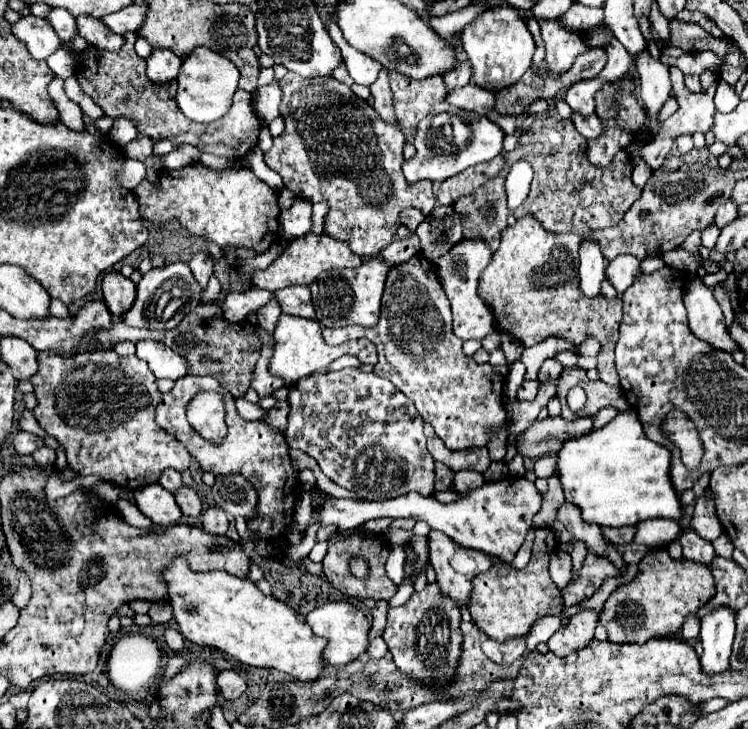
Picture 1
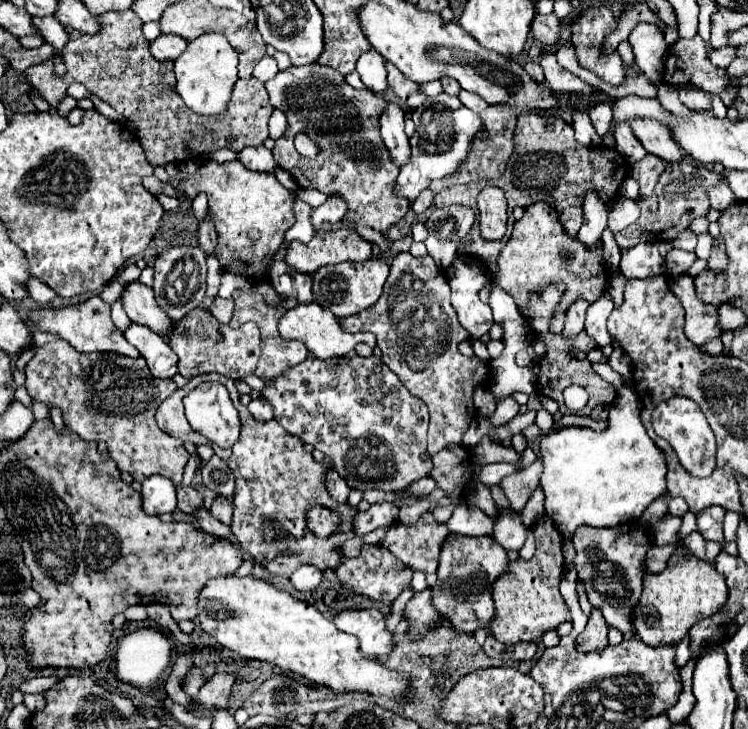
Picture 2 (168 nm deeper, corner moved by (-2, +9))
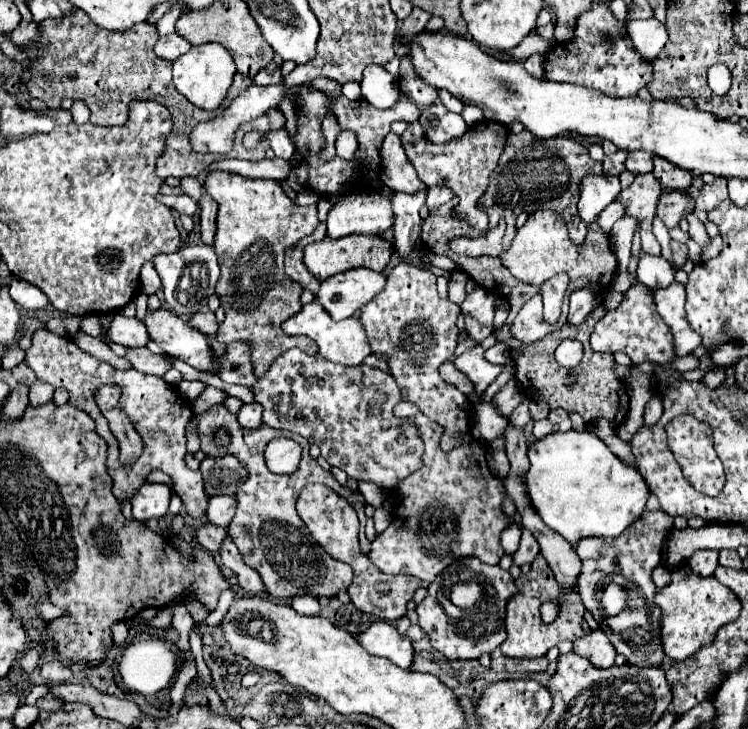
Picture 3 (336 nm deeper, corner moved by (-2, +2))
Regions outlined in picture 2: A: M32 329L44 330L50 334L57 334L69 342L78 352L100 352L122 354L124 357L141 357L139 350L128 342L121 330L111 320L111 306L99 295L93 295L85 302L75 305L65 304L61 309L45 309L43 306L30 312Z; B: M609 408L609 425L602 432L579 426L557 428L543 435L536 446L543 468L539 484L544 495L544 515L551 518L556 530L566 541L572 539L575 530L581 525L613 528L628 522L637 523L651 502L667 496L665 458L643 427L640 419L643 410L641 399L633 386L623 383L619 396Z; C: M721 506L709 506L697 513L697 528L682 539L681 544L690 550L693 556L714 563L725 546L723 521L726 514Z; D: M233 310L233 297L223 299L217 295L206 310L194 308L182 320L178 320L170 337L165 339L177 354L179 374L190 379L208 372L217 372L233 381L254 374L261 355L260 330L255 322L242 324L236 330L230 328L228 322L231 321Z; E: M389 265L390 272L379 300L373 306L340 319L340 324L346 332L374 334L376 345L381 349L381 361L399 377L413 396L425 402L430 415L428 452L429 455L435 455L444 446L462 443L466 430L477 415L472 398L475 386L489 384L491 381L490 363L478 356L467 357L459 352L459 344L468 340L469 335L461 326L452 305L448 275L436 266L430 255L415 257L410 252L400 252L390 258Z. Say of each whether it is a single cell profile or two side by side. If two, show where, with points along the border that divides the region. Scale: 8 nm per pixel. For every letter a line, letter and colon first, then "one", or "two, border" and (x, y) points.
A: one
B: one
C: two, border (696, 531), (706, 539), (716, 541), (722, 548)
D: two, border (207, 309), (217, 321), (227, 324)
E: one

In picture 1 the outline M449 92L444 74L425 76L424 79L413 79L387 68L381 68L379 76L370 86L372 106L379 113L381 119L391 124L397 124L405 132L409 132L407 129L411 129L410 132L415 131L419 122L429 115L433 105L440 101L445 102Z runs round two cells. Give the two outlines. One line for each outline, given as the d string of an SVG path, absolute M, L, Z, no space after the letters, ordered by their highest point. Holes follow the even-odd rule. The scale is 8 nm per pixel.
M381 68L379 76L370 86L372 106L379 113L381 119L396 124L393 110L393 94L390 88L389 69Z
M389 71L390 88L393 94L393 110L396 124L403 131L416 130L431 108L440 101L445 102L450 92L444 74L413 79L398 71Z

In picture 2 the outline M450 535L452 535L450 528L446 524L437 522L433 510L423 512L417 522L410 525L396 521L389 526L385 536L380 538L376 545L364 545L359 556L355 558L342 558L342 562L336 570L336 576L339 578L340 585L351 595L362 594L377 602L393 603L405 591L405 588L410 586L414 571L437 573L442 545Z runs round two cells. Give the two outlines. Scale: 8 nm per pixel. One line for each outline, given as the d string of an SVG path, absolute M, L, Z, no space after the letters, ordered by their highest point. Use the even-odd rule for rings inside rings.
M430 510L423 512L413 524L406 525L401 521L391 524L376 546L391 552L395 558L403 562L404 566L410 567L413 571L437 573L442 545L450 535L452 535L450 528L446 524L437 522L435 512Z
M364 545L359 556L342 558L336 573L340 585L351 595L362 594L371 600L389 604L393 603L405 591L405 588L410 586L414 571L404 566L403 562L395 558L391 552L380 549L376 545Z

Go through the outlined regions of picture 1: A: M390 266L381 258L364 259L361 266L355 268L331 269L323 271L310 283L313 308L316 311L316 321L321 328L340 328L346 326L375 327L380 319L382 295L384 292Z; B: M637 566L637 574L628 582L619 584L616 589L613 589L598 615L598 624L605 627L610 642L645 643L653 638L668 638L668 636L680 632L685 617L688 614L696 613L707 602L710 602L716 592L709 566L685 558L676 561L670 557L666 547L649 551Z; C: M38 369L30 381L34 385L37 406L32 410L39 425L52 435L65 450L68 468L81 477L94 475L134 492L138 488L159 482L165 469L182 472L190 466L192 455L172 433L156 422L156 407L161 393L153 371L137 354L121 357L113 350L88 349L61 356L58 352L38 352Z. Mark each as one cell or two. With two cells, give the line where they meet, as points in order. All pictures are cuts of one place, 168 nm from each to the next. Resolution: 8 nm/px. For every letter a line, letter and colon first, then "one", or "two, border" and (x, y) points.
A: one
B: one
C: one

